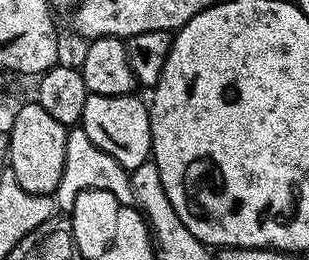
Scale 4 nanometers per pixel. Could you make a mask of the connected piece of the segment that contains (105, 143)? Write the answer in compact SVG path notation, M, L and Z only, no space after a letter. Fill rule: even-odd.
M87 94L84 113L80 124L82 131L88 133L92 145L104 149L126 172L135 171L144 165L152 155L152 133L150 132L150 108L147 100L137 99L137 94L92 95Z

